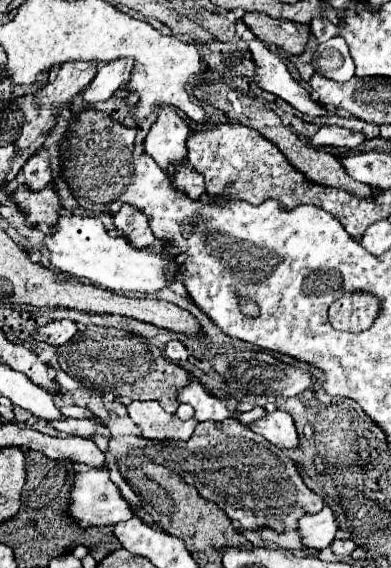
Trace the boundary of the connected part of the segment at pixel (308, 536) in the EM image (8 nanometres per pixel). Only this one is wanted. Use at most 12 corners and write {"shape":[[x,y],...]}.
{"shape":[[333,511],[299,519],[299,535],[311,549],[325,549],[337,533]]}

